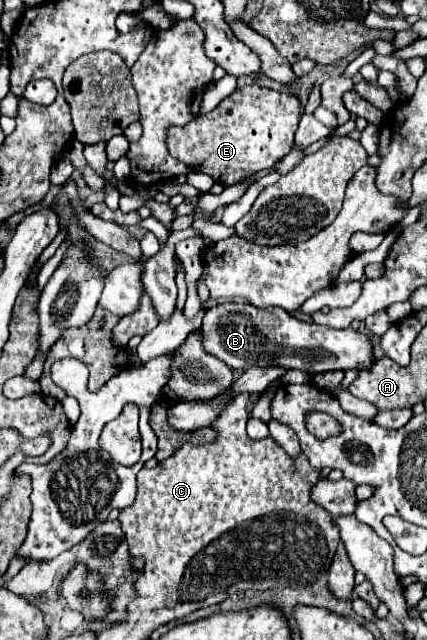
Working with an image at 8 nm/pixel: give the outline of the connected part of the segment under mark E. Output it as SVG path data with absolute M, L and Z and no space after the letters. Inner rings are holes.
M245 85L225 97L211 113L197 115L183 127L167 133L169 153L193 171L207 173L215 183L231 187L253 173L273 167L293 149L297 123L301 119L301 101L287 91L275 91L263 85Z

